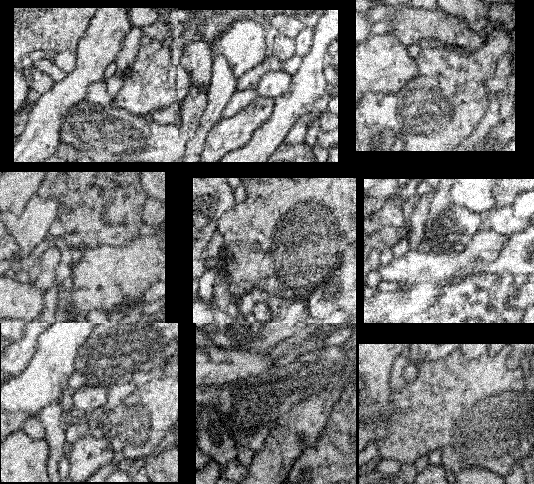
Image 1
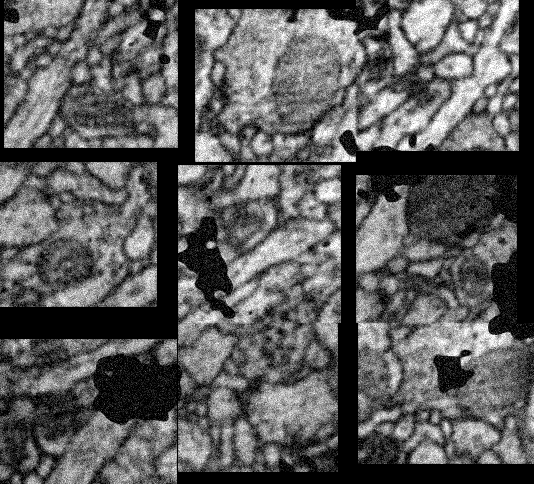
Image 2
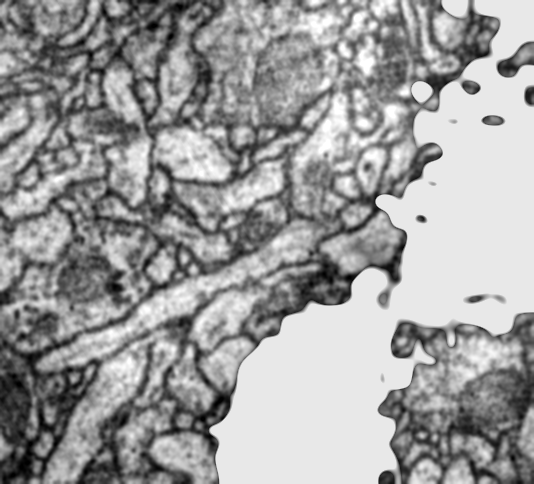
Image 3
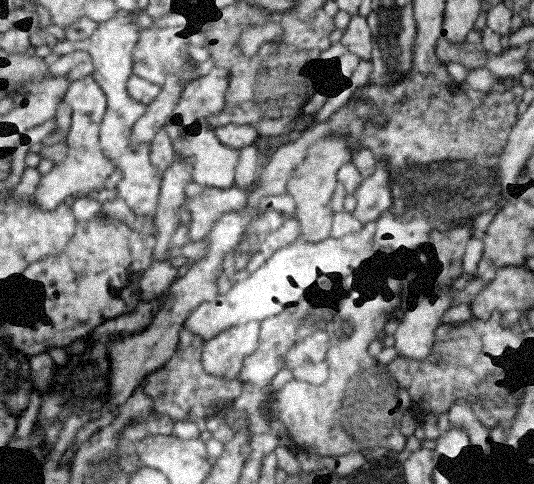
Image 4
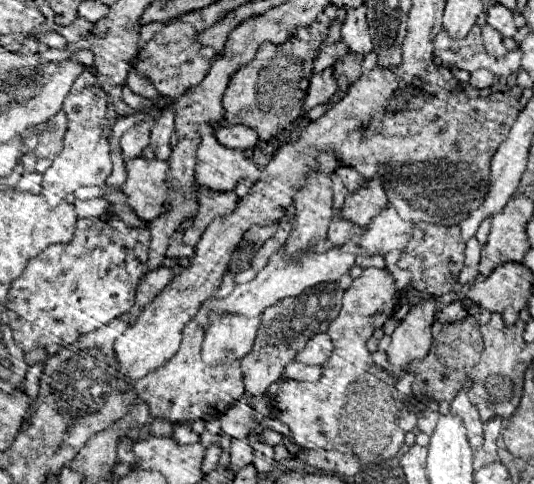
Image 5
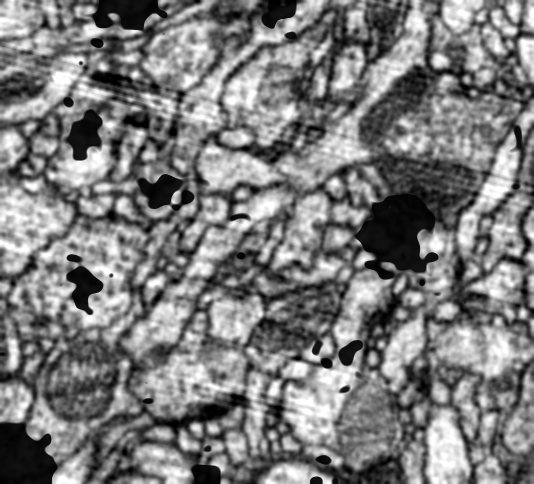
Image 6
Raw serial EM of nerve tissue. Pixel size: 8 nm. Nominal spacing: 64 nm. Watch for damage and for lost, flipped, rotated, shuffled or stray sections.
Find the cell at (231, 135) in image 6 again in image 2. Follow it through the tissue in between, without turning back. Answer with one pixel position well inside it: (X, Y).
(261, 144)

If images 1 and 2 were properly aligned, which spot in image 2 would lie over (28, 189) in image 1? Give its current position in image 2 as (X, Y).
(201, 328)

